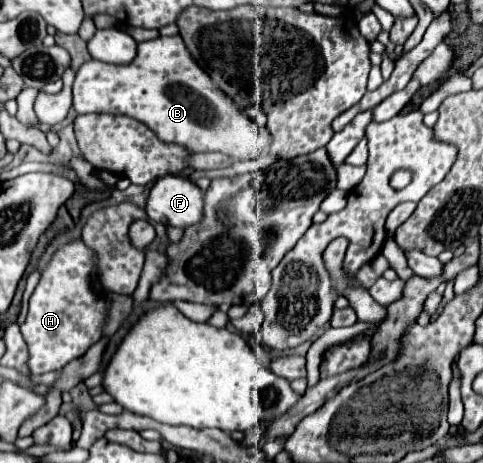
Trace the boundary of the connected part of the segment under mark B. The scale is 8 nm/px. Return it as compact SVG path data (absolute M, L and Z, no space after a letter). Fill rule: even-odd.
M179 35L139 43L137 57L129 65L109 65L97 59L83 63L73 81L73 109L79 115L129 115L149 125L161 141L185 145L193 153L221 151L235 159L257 159L271 141L269 131L259 129L247 113L241 113L191 59Z

